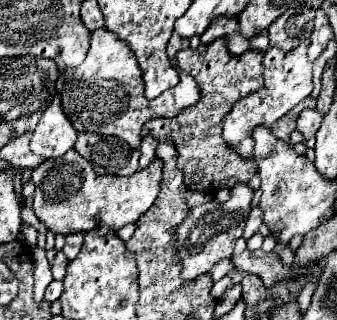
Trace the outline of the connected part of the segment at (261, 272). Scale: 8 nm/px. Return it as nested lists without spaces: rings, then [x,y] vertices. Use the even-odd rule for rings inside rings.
[[[240,238],[236,242],[232,260],[234,260],[234,264],[236,264],[238,270],[260,276],[262,282],[268,288],[272,288],[272,284],[276,284],[276,280],[282,280],[284,276],[292,276],[292,268],[290,266],[284,266],[280,262],[280,258],[278,258],[276,252],[270,252],[270,254],[266,254],[262,250],[250,252],[246,248],[246,240],[244,238]]]

